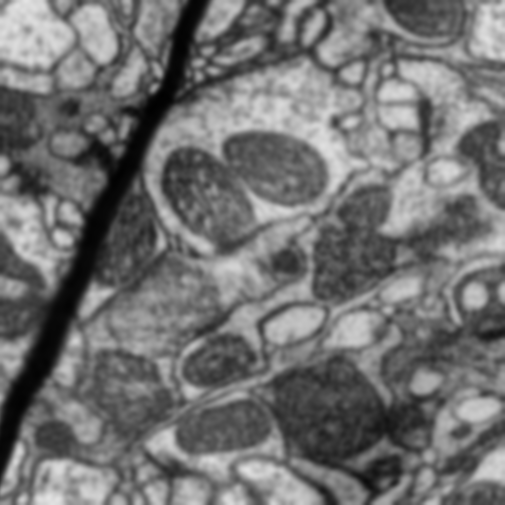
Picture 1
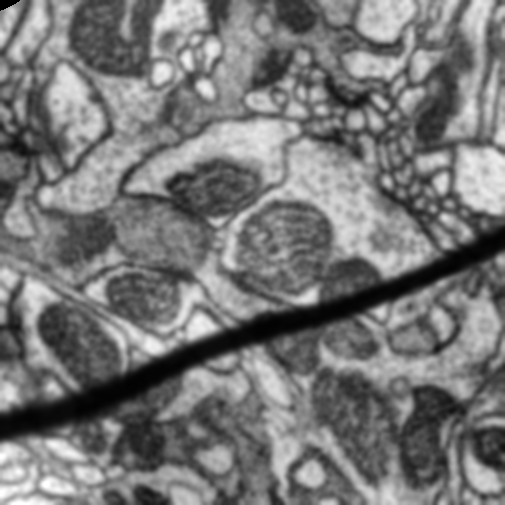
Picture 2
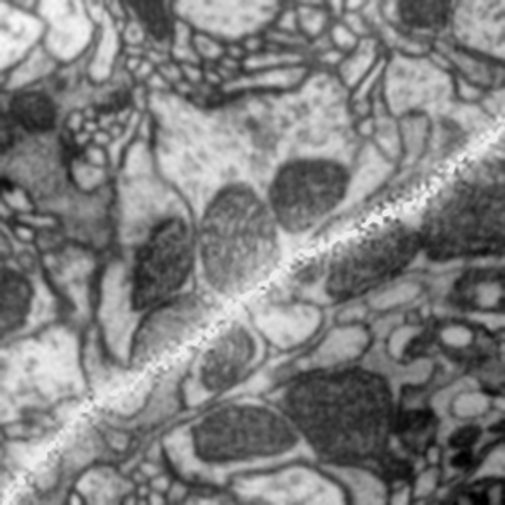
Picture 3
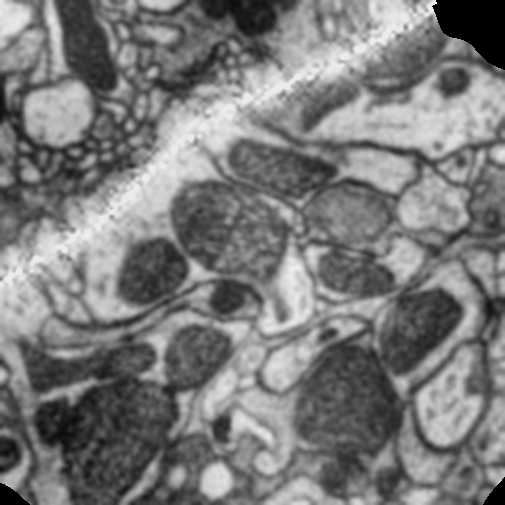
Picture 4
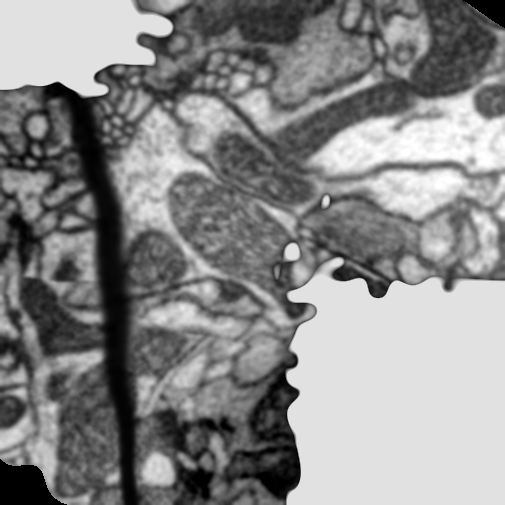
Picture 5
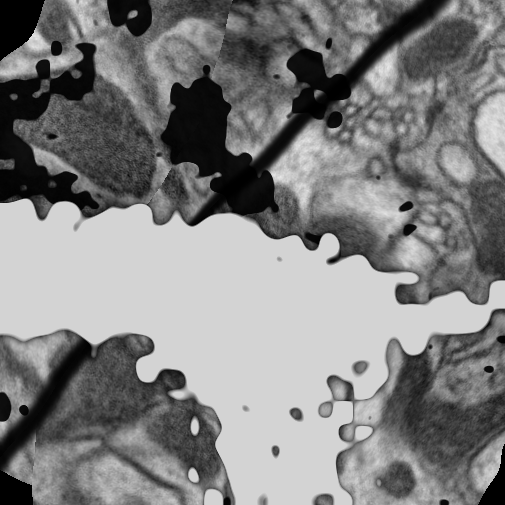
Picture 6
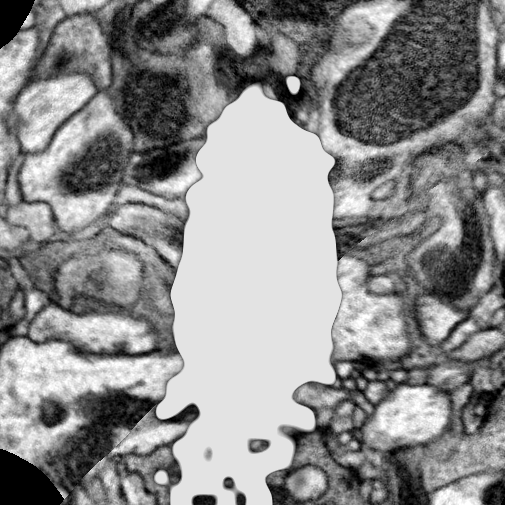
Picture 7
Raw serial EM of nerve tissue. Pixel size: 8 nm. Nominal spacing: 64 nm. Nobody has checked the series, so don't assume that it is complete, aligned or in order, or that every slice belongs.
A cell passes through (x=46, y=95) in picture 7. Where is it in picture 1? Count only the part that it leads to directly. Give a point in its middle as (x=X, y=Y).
(x=289, y=500)

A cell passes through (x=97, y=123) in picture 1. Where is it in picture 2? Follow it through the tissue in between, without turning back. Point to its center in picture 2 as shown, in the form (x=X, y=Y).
(x=303, y=57)

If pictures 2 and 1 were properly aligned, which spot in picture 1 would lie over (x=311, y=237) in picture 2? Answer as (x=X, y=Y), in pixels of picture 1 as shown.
(x=196, y=164)

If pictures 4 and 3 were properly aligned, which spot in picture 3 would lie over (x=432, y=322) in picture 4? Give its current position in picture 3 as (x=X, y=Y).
(x=223, y=440)

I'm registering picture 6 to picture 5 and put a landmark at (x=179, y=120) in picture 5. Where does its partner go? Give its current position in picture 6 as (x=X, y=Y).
(x=356, y=186)

